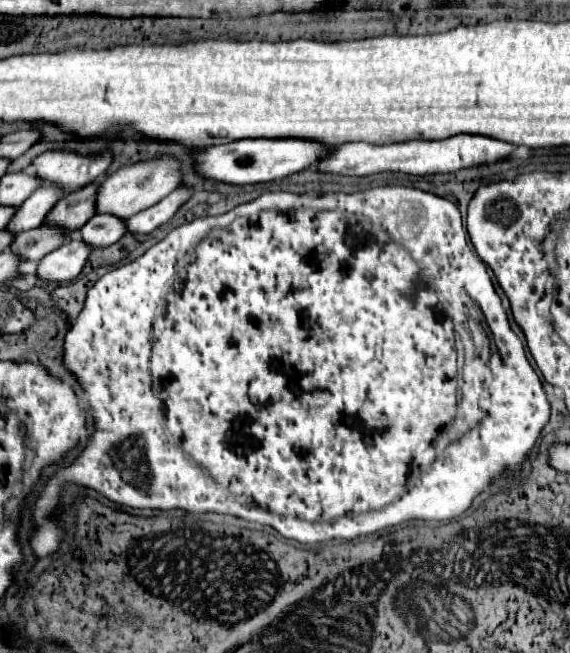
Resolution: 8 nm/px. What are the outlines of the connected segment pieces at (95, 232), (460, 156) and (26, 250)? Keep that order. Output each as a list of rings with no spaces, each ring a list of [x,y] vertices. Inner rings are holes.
[[[96,214],[80,228],[80,238],[86,244],[98,248],[98,246],[110,246],[118,242],[126,232],[128,232],[126,220],[120,220],[118,216]]]
[[[456,134],[446,140],[410,140],[398,144],[366,144],[366,142],[352,142],[340,144],[332,154],[318,162],[322,172],[334,172],[342,176],[368,176],[378,172],[406,172],[406,174],[442,174],[442,172],[458,172],[462,168],[472,168],[480,164],[492,164],[498,160],[508,158],[518,146],[510,142],[502,142],[496,138],[480,136],[480,134]]]
[[[42,224],[38,228],[32,228],[32,230],[16,236],[16,240],[12,242],[10,248],[12,248],[12,252],[20,254],[24,262],[38,262],[48,252],[60,248],[64,244],[64,240],[74,238],[76,234],[78,234],[78,230],[62,230],[52,224]],[[42,248],[48,248],[48,250],[42,250]]]

